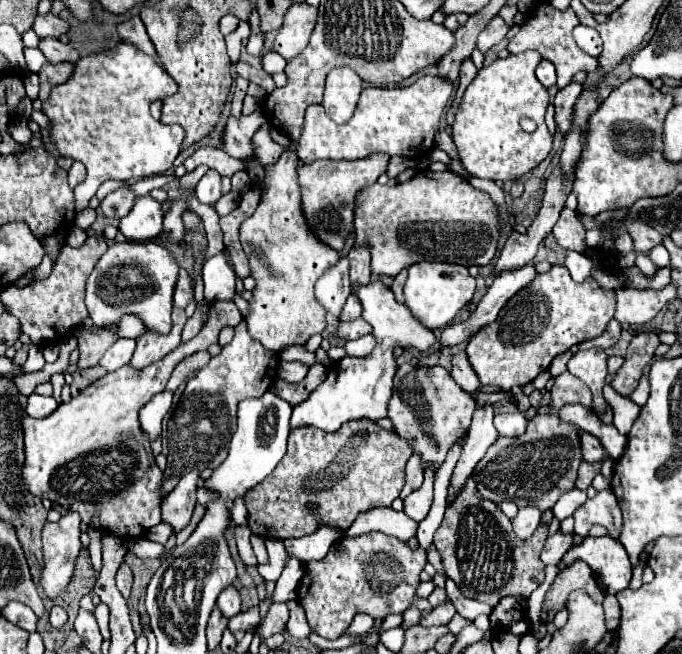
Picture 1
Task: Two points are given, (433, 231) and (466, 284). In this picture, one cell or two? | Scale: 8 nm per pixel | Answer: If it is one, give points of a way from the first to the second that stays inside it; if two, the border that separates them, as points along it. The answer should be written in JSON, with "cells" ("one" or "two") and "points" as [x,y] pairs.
{"cells":"two","points":[[408,268],[410,268],[414,263],[419,263],[420,261],[455,263],[458,265],[465,265],[466,267],[469,267]]}

